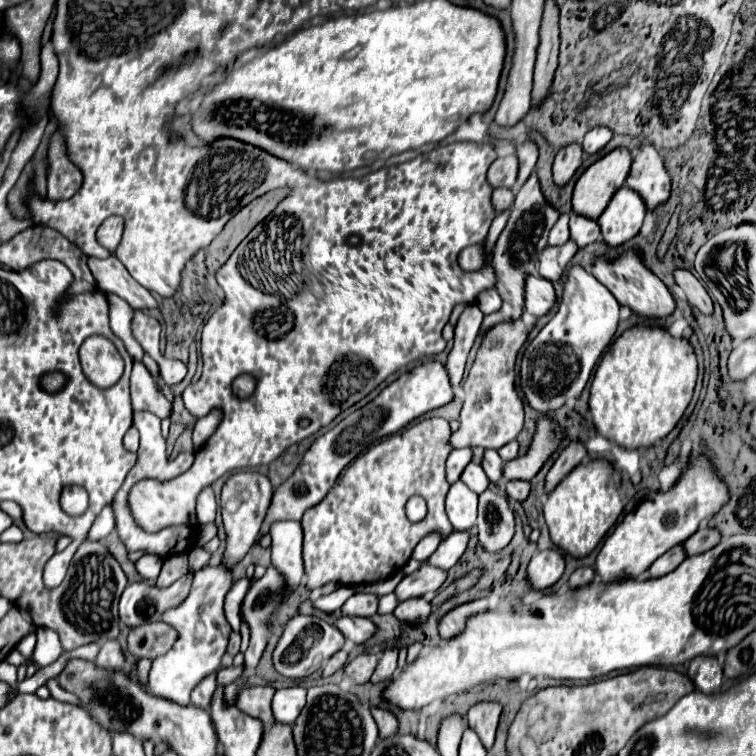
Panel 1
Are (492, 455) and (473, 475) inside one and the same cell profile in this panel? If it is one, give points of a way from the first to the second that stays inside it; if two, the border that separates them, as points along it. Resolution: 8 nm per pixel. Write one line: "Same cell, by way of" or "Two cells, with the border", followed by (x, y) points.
Two cells, with the border (485, 449), (485, 453), (483, 453), (482, 468), (484, 469), (484, 472), (486, 472), (486, 474), (488, 475), (488, 478), (491, 480), (491, 483)

